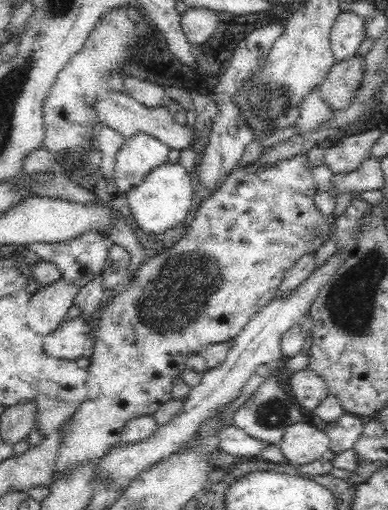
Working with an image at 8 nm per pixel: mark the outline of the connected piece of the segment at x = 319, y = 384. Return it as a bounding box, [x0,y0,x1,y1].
[289,368,329,413]

